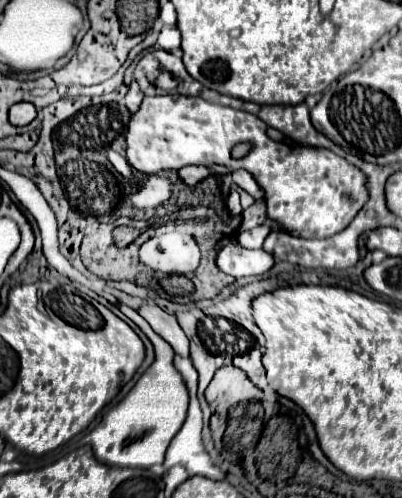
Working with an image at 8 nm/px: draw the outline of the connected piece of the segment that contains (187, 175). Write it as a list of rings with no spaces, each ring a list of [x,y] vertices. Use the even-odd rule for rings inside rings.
[[[187,165],[183,169],[179,169],[179,177],[187,183],[187,185],[195,185],[199,181],[203,181],[205,177],[211,175],[209,167],[197,167],[197,165]]]

